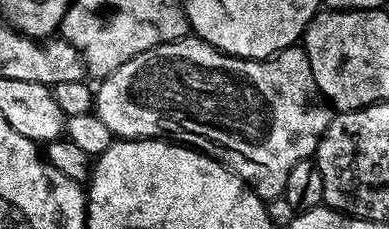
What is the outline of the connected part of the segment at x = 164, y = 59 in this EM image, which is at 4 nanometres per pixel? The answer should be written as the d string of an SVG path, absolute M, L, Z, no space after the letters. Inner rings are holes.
M186 34L179 40L172 40L166 44L155 46L119 66L109 76L100 81L101 85L96 85L93 98L93 112L99 118L99 122L107 125L107 130L113 132L114 137L122 140L168 140L175 144L185 144L188 148L195 148L199 152L207 153L212 160L218 160L226 168L241 179L244 184L249 185L255 195L262 200L273 200L277 197L284 197L287 186L287 174L291 174L291 166L295 162L310 159L316 153L319 142L323 138L323 130L327 130L331 119L331 108L324 96L321 95L319 86L315 82L315 74L311 74L311 62L307 58L304 47L294 46L284 48L281 52L270 56L268 60L248 60L232 56L226 52L221 52L215 46L211 46L207 41L202 40L196 34Z

